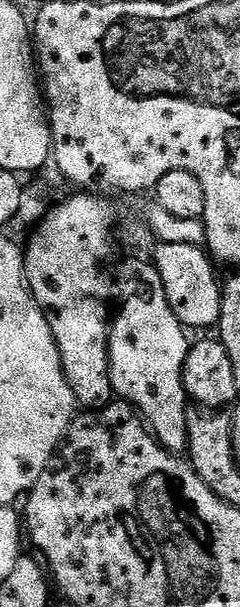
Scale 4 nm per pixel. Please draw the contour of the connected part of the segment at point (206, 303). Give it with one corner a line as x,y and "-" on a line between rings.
130,219
118,229
118,236
132,249
152,251
151,264
154,265
164,285
172,313
183,328
206,329
217,326
220,315
221,284
214,273
215,266
209,254
201,247
186,243
168,243
157,240
145,220

